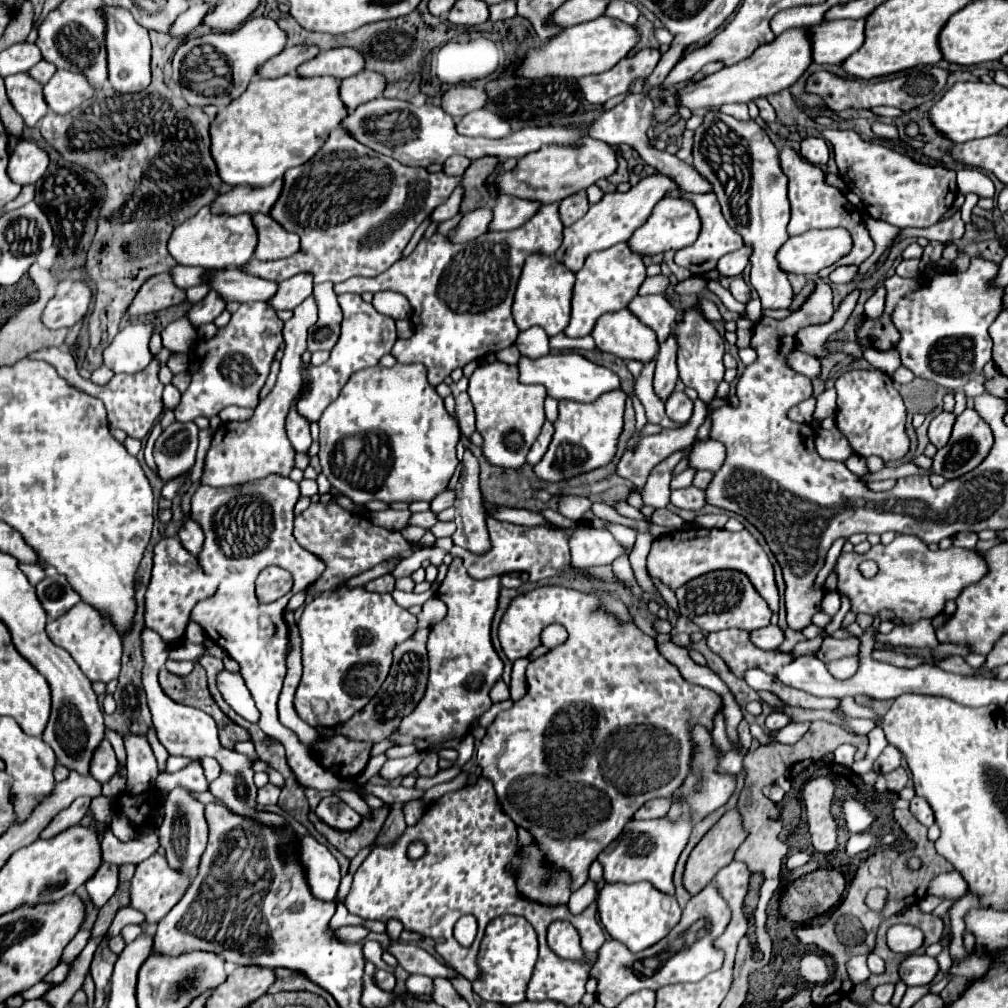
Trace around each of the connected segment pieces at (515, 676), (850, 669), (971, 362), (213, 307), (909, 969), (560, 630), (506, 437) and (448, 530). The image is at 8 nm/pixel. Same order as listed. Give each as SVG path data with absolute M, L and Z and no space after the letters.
M521 658L521 660L515 660L513 662L513 672L511 672L511 684L509 684L509 690L511 690L511 700L519 700L527 686L525 686L525 668L527 668L529 660L527 658Z
M857 656L855 658L841 658L839 662L831 662L831 666L827 666L827 670L837 680L851 678L855 674L855 670L857 670Z
M973 258L961 274L945 272L923 280L915 296L893 310L891 322L901 334L895 348L905 368L947 390L961 390L969 380L981 376L983 366L991 360L993 346L987 330L1001 312L1003 290L987 286L997 268L995 262Z
M209 292L199 304L191 306L191 310L185 314L185 318L191 322L193 328L199 328L201 324L213 322L223 310L225 310L225 302L219 300L219 294Z
M907 954L899 964L899 976L907 986L929 984L937 974L937 960L925 954Z
M551 624L547 630L543 630L543 646L555 648L567 640L567 630L561 624Z
M493 362L477 366L469 378L467 392L477 412L477 432L483 436L483 454L487 460L497 466L519 468L545 422L545 386L521 384L517 364Z
M438 521L430 531L436 536L436 538L451 537L456 528L452 522Z

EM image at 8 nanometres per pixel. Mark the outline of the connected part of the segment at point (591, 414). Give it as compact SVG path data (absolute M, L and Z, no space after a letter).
M613 390L611 394L603 394L603 398L597 398L595 404L581 404L573 400L559 402L559 418L555 420L555 434L543 460L533 466L535 474L541 480L559 482L609 464L615 456L617 438L623 430L625 400L627 394L623 390Z

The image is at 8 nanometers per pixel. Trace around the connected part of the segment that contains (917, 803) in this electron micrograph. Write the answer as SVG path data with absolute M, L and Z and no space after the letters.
M915 796L913 800L911 800L911 806L909 806L909 810L911 810L911 814L923 824L923 826L933 826L933 812L931 812L931 808L927 806L927 802L923 802L923 798L919 798L919 796Z

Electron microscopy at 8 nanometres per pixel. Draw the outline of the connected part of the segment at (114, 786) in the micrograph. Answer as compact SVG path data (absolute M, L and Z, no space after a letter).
M119 764L119 766L117 766L117 772L115 772L113 778L111 778L111 782L107 780L107 782L103 784L103 794L115 800L121 792L125 792L125 776L121 776L121 764Z

